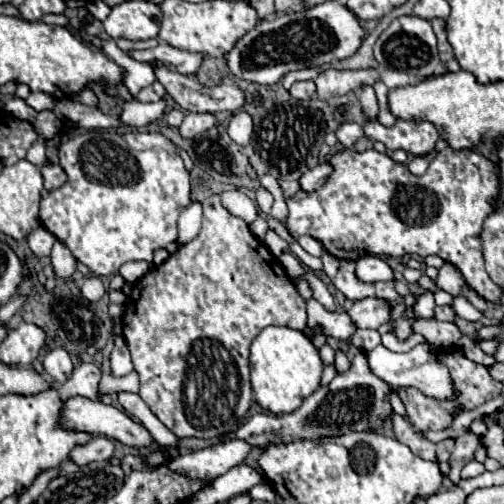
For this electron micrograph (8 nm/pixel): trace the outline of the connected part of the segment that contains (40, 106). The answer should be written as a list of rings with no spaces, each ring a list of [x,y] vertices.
[[[31,93],[27,97],[27,103],[35,109],[35,111],[45,111],[45,109],[53,109],[57,99],[53,95],[47,95],[47,93]]]

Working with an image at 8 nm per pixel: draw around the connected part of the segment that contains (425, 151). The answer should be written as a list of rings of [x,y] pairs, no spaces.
[[[371,119],[363,125],[365,137],[371,141],[381,141],[387,149],[397,151],[403,149],[415,157],[429,155],[439,141],[439,129],[429,121],[405,121],[397,119],[395,125],[385,127],[379,121]]]

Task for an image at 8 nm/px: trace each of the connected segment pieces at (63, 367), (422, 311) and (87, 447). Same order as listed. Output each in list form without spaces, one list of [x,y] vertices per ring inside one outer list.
[[[57,347],[45,355],[43,367],[57,383],[65,383],[73,371],[73,361],[63,347]]]
[[[425,291],[419,301],[415,303],[415,317],[433,317],[433,309],[435,309],[435,301],[433,301],[433,293]]]
[[[93,437],[89,443],[71,449],[71,461],[77,465],[105,461],[111,455],[113,455],[113,443],[107,437]]]

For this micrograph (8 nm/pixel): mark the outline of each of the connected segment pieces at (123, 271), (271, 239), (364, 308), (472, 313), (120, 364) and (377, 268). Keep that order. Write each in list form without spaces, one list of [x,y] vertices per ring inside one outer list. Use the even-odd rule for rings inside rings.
[[[129,261],[129,263],[123,263],[123,267],[119,269],[119,275],[127,283],[135,283],[137,279],[141,279],[149,271],[149,267],[151,265],[147,261]]]
[[[267,231],[267,235],[265,235],[265,245],[269,247],[269,251],[275,255],[275,257],[279,257],[283,251],[285,251],[285,247],[287,247],[287,243],[275,233],[275,231]]]
[[[361,299],[353,303],[349,315],[359,329],[379,329],[391,317],[391,303],[385,299]]]
[[[455,296],[452,302],[452,308],[457,316],[468,320],[470,322],[476,322],[483,314],[477,310],[467,299],[461,296]]]
[[[117,335],[115,349],[111,353],[111,373],[113,373],[113,377],[123,377],[123,375],[129,375],[131,371],[133,371],[133,363],[131,363],[127,343],[121,335]]]
[[[365,255],[365,257],[357,259],[357,277],[365,283],[393,281],[393,271],[383,259],[379,259],[375,255]]]

